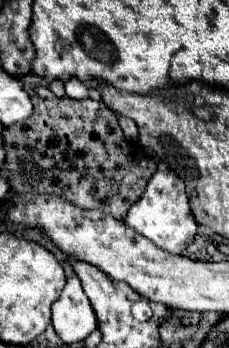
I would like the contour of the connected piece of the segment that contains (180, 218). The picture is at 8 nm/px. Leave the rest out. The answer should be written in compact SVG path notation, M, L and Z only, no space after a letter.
M157 170L153 174L153 178L147 184L145 194L125 214L125 222L139 234L151 238L159 248L171 250L175 254L183 254L189 248L189 244L193 242L195 232L197 232L197 224L189 210L185 184L171 170Z

